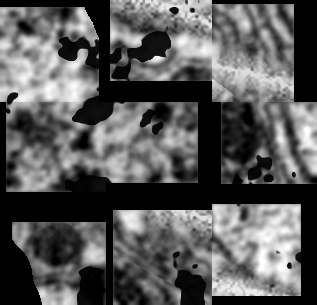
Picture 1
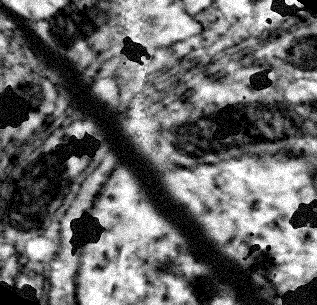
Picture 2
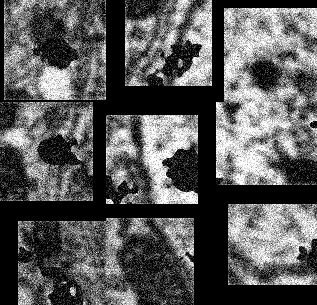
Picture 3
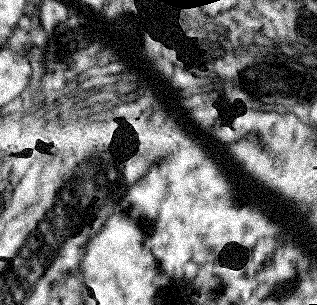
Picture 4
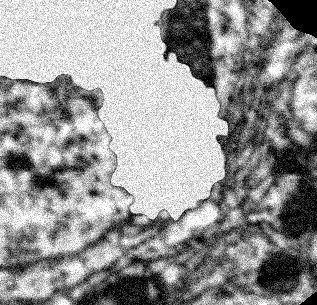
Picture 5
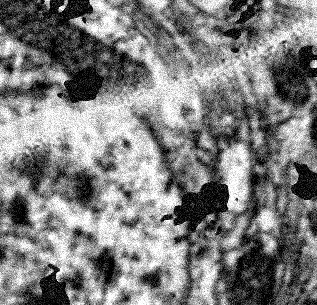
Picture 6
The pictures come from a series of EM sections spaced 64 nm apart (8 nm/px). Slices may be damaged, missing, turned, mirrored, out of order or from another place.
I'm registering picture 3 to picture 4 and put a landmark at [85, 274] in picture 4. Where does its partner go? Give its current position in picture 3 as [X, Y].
[265, 255]

